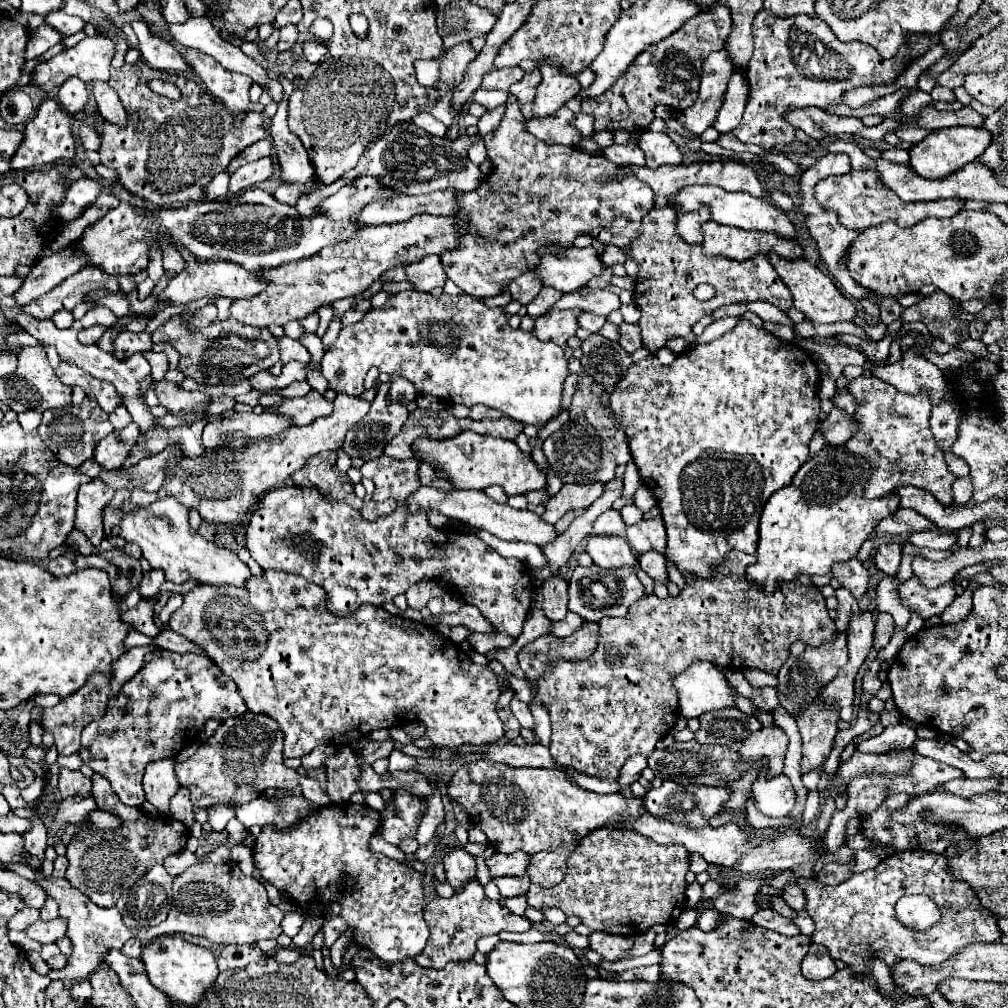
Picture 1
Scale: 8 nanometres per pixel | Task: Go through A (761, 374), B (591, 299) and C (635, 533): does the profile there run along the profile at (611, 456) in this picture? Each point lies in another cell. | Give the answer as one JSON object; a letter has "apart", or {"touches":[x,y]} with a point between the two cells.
{"A":{"touches":[623,432]},"B":"apart","C":"apart"}

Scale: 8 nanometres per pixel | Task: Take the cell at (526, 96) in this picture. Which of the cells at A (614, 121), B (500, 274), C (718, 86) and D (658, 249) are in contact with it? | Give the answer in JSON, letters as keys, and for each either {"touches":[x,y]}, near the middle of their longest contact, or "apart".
{"A":"apart","B":{"touches":[516,97]},"C":"apart","D":"apart"}

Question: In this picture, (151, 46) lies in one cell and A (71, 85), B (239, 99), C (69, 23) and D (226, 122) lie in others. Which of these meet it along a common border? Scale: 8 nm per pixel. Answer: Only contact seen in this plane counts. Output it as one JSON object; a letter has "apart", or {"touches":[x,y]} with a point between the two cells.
{"A":"apart","B":{"touches":[185,61]},"C":"apart","D":{"touches":[167,70]}}

